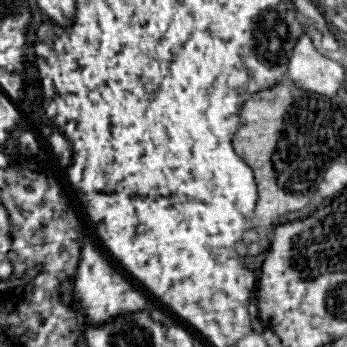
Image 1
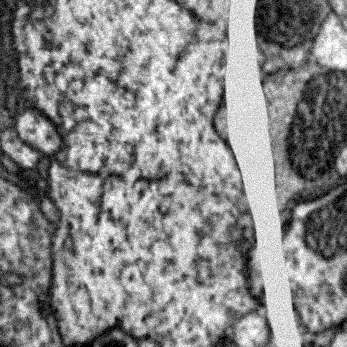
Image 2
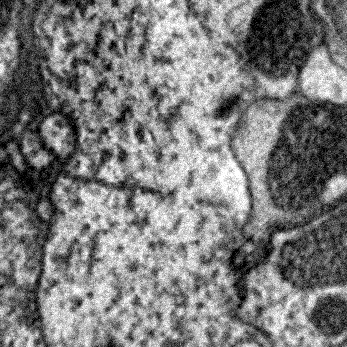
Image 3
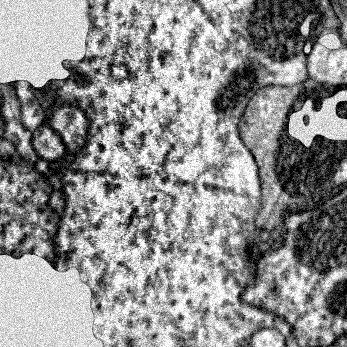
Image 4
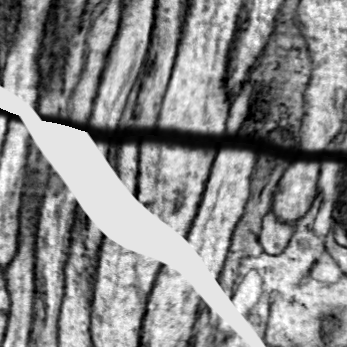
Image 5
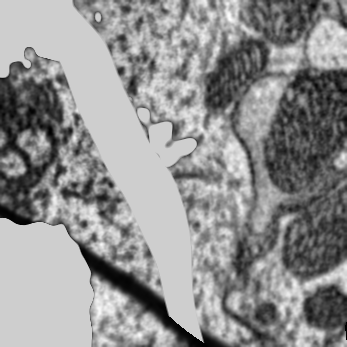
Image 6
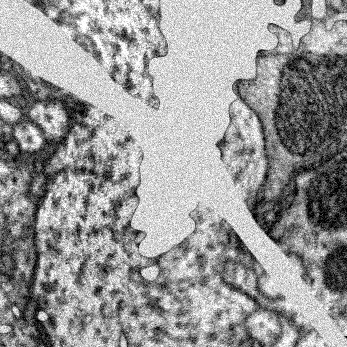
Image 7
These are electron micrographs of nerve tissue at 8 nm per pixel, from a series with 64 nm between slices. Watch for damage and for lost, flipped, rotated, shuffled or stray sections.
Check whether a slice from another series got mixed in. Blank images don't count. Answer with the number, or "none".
5

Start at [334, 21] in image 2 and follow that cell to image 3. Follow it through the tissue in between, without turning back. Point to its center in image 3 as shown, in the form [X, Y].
[321, 80]

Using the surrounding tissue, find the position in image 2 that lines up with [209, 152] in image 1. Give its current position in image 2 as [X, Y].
[195, 133]

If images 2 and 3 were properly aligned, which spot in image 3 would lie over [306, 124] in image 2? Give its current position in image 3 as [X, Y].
[291, 152]

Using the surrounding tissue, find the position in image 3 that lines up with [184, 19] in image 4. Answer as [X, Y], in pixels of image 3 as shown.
[181, 30]

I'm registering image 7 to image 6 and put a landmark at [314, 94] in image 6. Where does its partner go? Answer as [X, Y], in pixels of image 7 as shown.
[311, 73]

